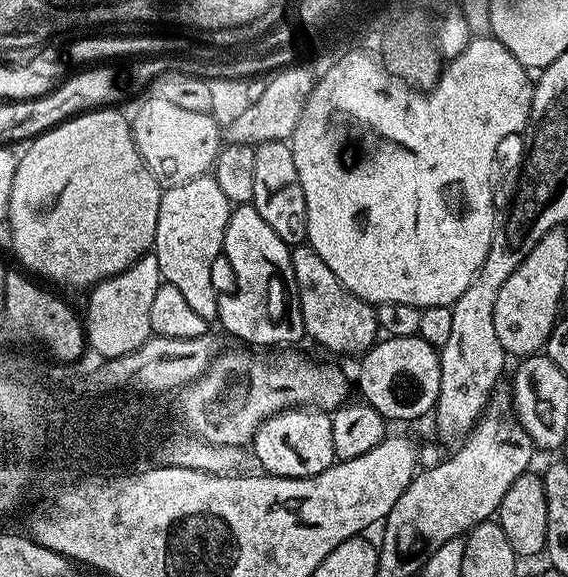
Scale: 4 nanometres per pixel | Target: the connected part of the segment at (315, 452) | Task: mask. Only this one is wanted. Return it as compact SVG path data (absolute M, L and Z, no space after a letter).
M312 406L293 407L278 412L259 425L253 437L252 452L257 466L265 474L293 479L314 479L336 461L332 449L330 415Z

